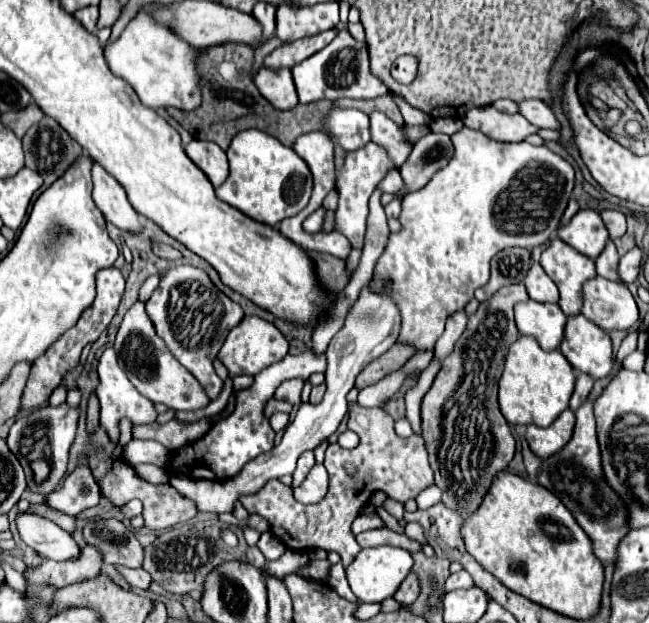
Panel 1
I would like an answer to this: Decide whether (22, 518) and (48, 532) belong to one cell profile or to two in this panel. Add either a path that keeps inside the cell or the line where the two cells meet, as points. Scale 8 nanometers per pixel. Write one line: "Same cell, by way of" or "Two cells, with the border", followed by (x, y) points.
Same cell, by way of (35, 530)

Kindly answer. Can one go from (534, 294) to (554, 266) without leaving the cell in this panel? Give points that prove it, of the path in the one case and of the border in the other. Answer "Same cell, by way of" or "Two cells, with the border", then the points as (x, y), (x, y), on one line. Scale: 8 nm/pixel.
Two cells, with the border (540, 262), (543, 265), (545, 272), (547, 272), (547, 274), (552, 279), (554, 279), (557, 288), (559, 288), (560, 300), (558, 301), (558, 303)

